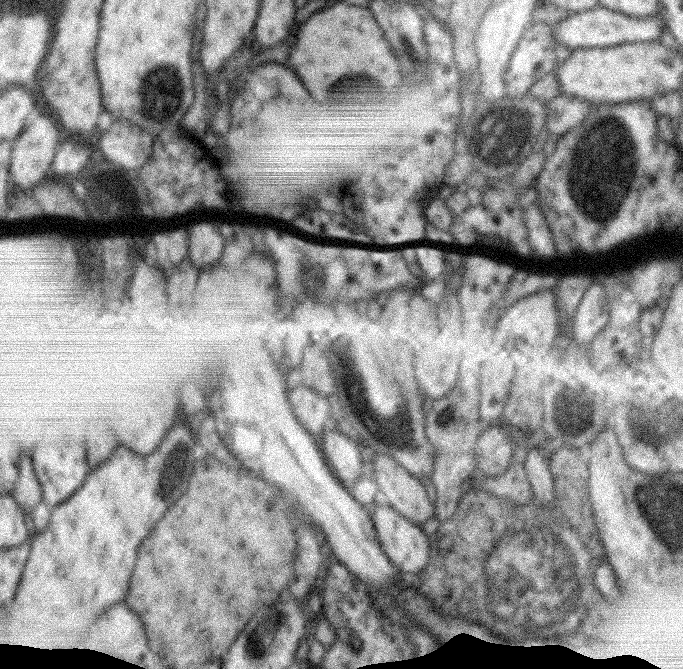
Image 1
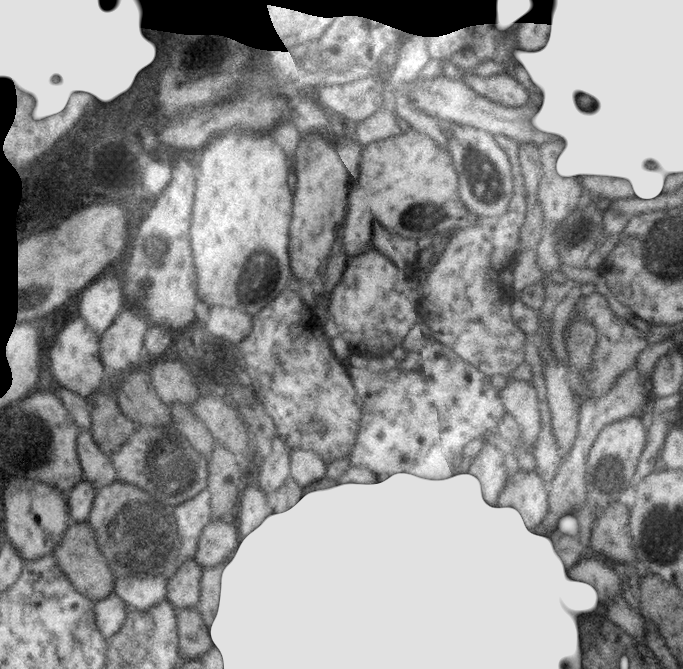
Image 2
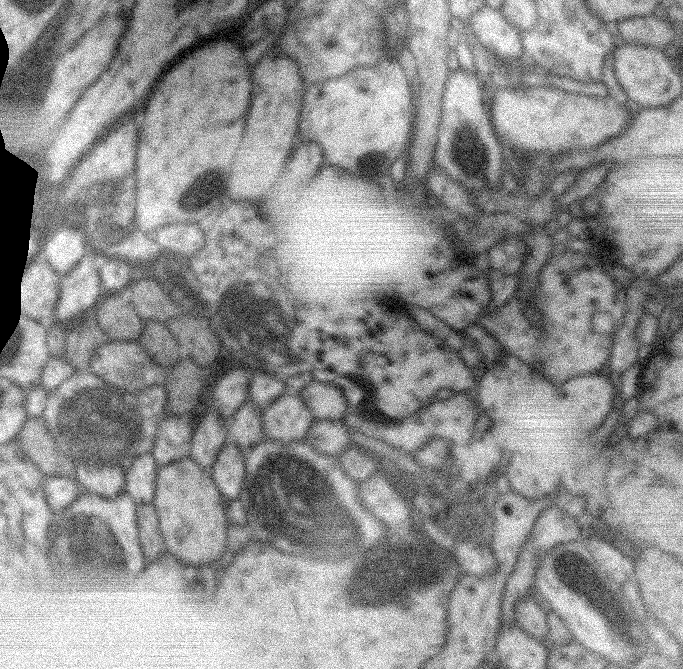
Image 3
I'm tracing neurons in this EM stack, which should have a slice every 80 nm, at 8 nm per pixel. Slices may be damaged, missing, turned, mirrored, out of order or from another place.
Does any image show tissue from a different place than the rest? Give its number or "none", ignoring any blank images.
none

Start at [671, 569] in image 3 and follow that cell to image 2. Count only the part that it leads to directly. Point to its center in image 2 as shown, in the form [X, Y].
[664, 603]

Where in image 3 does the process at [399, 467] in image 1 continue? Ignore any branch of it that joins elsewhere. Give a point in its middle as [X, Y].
[528, 615]

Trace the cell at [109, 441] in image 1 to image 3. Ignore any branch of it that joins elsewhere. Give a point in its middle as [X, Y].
[149, 535]

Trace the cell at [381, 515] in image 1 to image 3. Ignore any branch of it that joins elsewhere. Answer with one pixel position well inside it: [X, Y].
[526, 660]

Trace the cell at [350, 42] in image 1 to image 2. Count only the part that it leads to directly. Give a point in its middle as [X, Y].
[408, 182]

